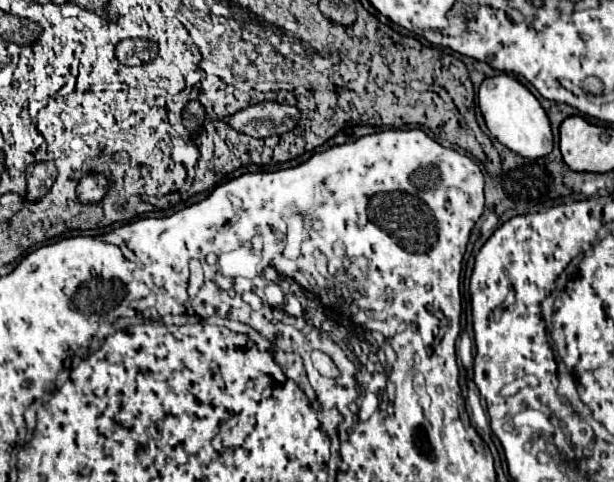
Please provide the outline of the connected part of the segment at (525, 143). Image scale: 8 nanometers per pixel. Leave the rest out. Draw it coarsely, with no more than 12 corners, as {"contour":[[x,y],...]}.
{"contour":[[515,75],[479,87],[489,131],[527,159],[551,153],[553,131]]}

